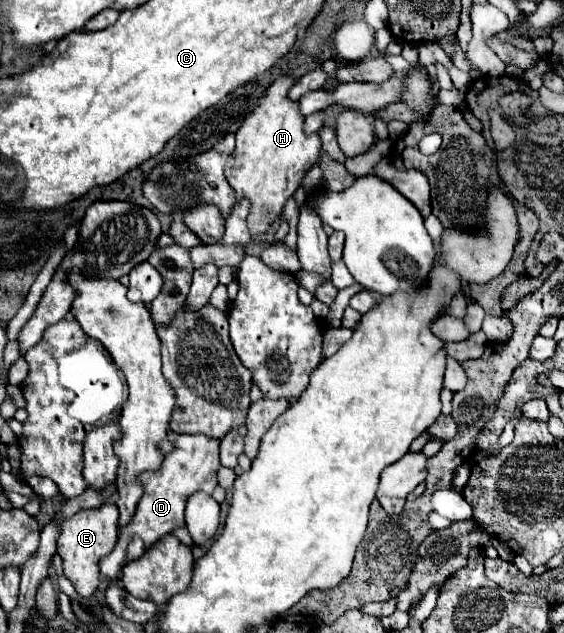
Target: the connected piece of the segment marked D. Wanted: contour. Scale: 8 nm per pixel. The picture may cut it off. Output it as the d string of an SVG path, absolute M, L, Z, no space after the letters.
M171 431L169 441L173 443L175 449L165 455L163 465L157 471L145 471L145 475L139 475L139 483L143 485L143 495L137 503L137 511L129 521L129 525L121 527L115 549L99 561L101 575L109 581L119 579L121 569L125 567L125 561L127 561L127 547L135 535L143 539L145 549L153 547L163 535L185 525L183 511L185 511L185 501L189 499L191 493L201 491L203 487L211 487L211 493L213 493L213 489L217 487L215 473L221 467L217 439L211 439L207 435L181 435Z

